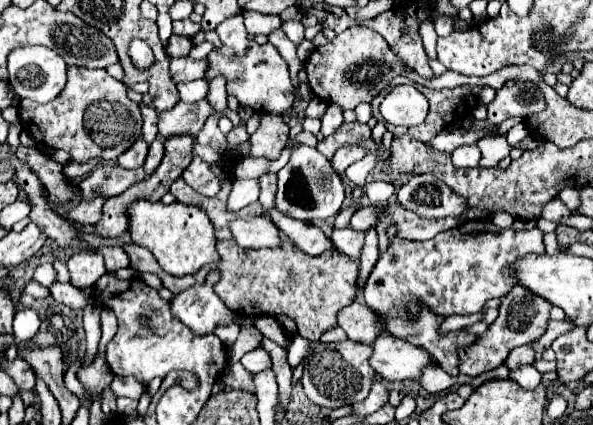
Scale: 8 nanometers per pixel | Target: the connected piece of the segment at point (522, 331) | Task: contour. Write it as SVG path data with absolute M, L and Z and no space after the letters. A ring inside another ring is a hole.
M512 288L500 304L500 316L496 322L488 328L484 336L478 336L478 342L472 348L462 348L460 350L460 372L468 376L478 376L483 372L488 372L502 364L510 350L522 344L528 344L532 340L538 339L544 330L546 322L550 320L550 304L546 300L540 300L540 296L532 296L530 292L524 292L524 288Z

